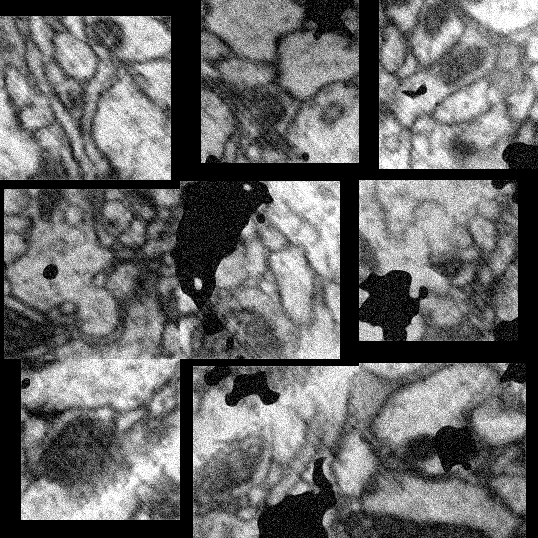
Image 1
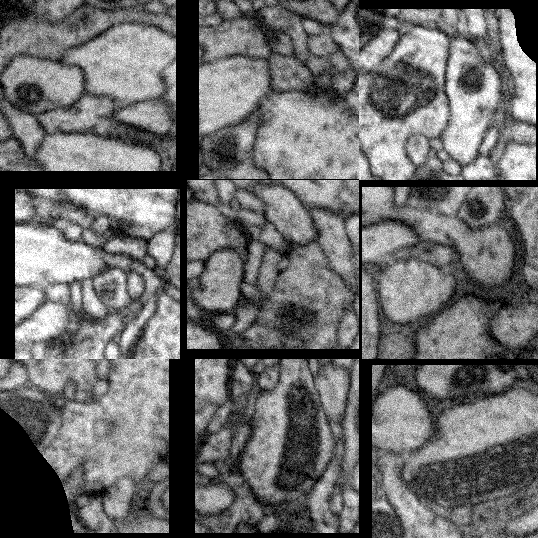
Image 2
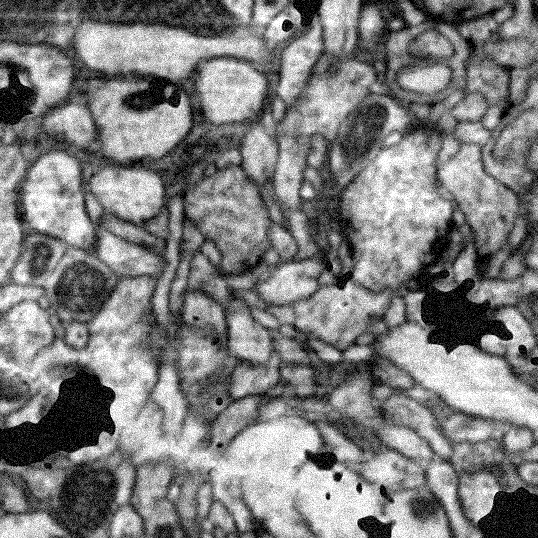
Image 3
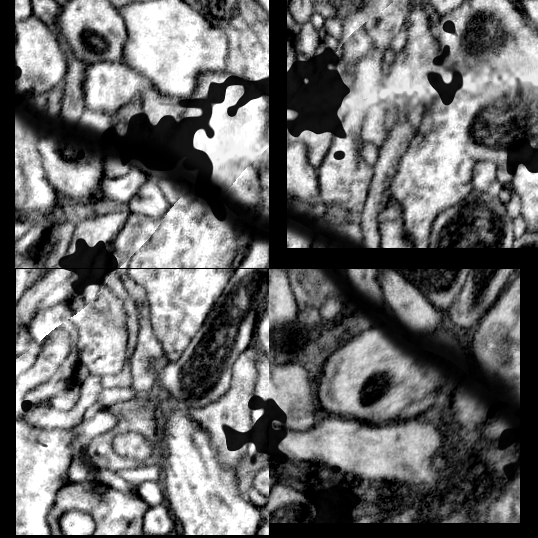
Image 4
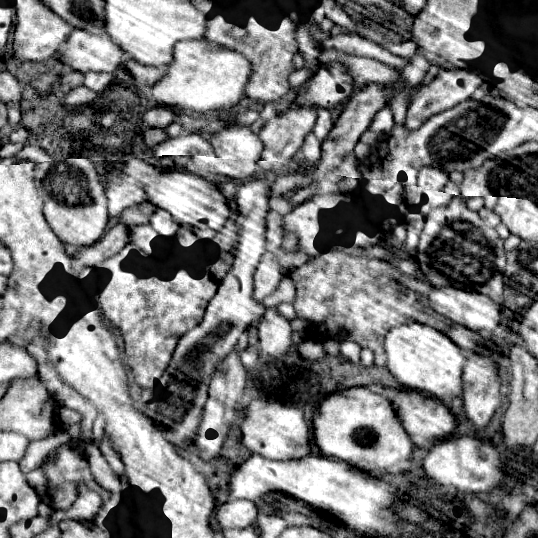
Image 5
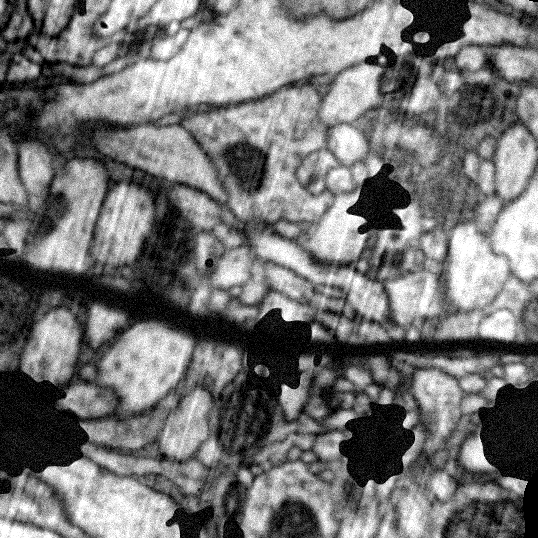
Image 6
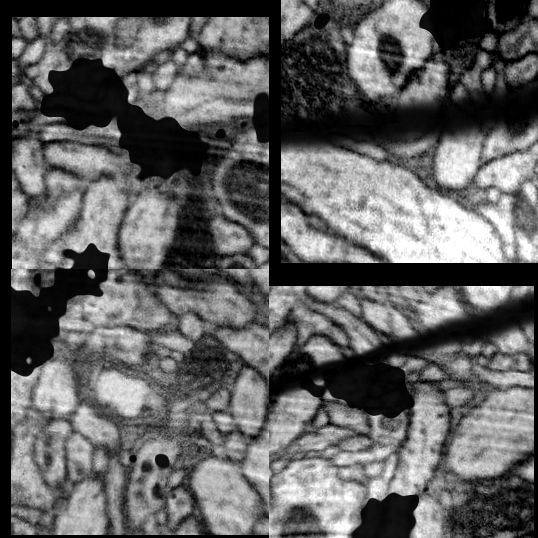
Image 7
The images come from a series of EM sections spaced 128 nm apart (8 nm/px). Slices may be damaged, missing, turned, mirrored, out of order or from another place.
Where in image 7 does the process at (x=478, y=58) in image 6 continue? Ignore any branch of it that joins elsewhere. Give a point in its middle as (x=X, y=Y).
(x=188, y=325)

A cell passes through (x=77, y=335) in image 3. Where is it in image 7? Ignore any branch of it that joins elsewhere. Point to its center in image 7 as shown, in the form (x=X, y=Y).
(x=357, y=443)

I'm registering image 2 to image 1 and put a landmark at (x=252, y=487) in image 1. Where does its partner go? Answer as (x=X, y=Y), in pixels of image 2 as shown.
(x=329, y=474)

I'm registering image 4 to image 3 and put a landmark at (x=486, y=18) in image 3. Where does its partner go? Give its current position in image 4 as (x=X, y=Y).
(x=74, y=473)

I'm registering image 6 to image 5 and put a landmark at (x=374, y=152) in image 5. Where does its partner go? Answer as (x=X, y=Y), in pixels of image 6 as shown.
(x=355, y=397)

